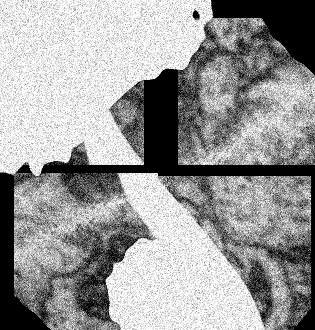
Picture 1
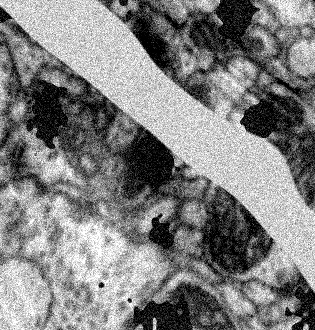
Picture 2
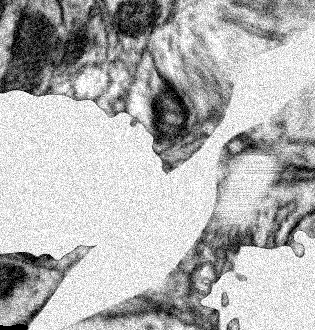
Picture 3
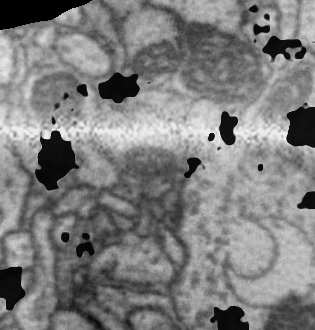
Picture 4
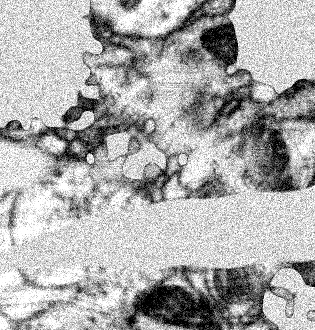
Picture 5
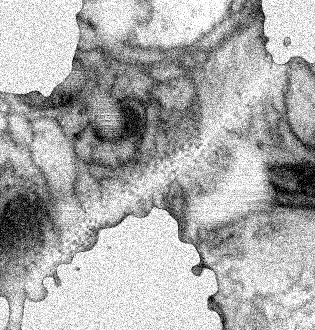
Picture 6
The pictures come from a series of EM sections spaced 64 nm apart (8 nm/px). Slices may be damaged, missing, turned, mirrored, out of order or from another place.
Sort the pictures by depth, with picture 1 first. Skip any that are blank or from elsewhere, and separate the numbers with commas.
1, 2, 4, 5, 3, 6

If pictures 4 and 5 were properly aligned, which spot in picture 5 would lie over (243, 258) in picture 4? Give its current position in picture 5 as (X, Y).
(34, 213)

